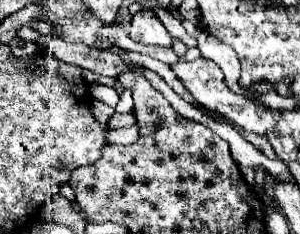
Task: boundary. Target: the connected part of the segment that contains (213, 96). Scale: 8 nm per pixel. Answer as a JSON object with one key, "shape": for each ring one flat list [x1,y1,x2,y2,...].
{"shape":[[197,59,193,63,187,63,187,61,179,61,171,67,177,77,183,81,183,85,187,87,187,91,191,91,191,95,203,103,207,109,223,115,225,119,233,121,235,125,247,129,247,131,253,131,253,133,267,133,271,131,277,121,279,121,279,111,273,111,273,109,267,109,263,107,261,103,257,101,251,101,251,99,245,99,245,97,239,97,235,93,229,91,229,87,225,85,225,77,223,77,223,71,219,69,219,65,215,65,213,61,209,59]]}

